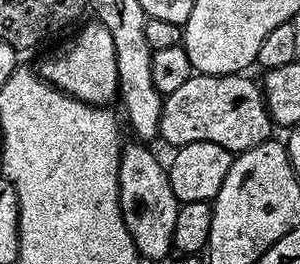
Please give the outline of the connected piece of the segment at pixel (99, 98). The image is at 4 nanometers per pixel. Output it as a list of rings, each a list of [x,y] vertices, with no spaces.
[[[90,21],[74,39],[69,39],[58,51],[53,51],[39,66],[40,78],[74,99],[94,105],[109,105],[118,98],[115,45],[111,33],[102,23]]]

